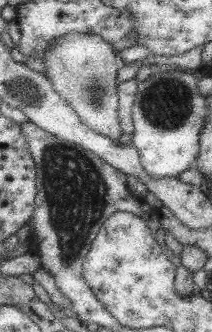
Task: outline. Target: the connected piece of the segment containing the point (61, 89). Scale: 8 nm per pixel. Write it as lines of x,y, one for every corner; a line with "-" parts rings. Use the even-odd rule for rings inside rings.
66,33
50,42
41,59
45,76
57,95
74,111
78,119
92,131
108,136
112,141
122,134
116,115
116,71
120,65
114,48
98,35

